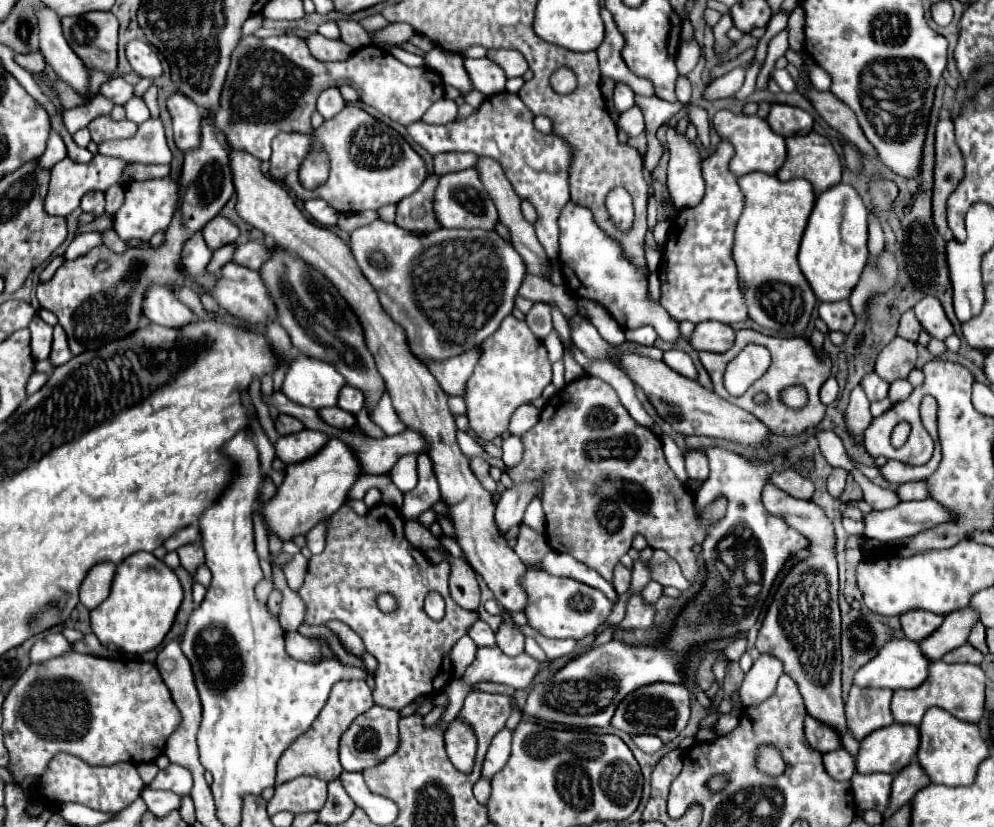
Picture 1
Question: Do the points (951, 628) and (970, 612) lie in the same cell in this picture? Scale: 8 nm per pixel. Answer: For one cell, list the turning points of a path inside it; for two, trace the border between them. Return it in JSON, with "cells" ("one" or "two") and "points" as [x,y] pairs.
{"cells":"one","points":[[960,621]]}

